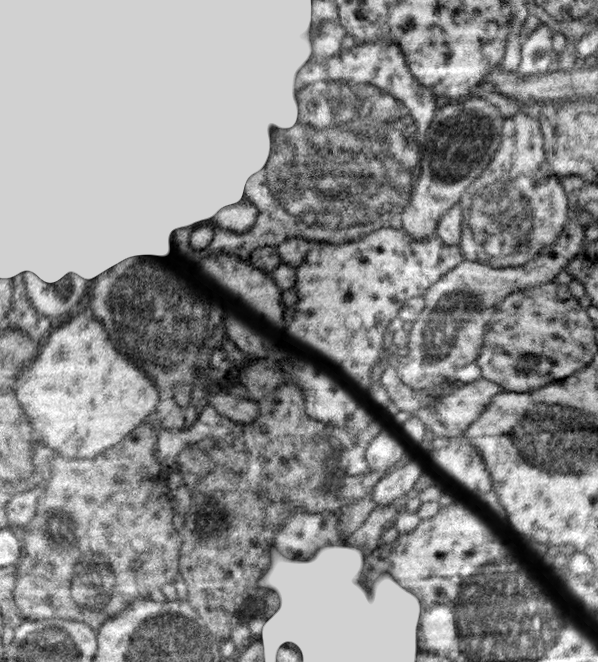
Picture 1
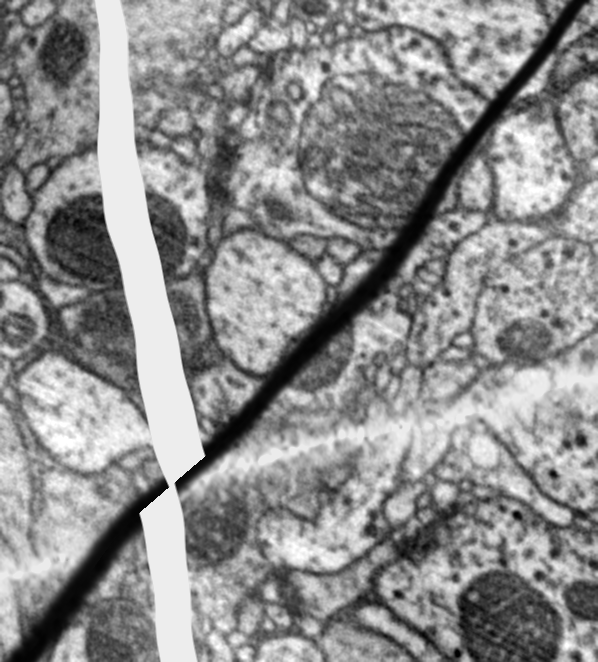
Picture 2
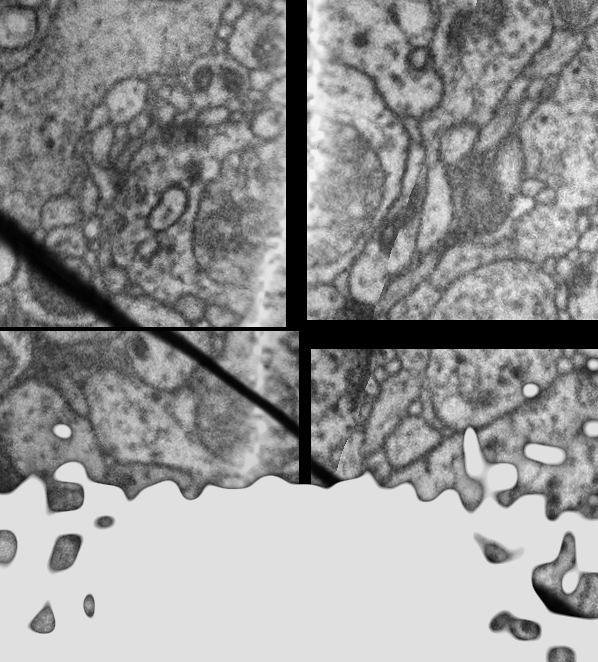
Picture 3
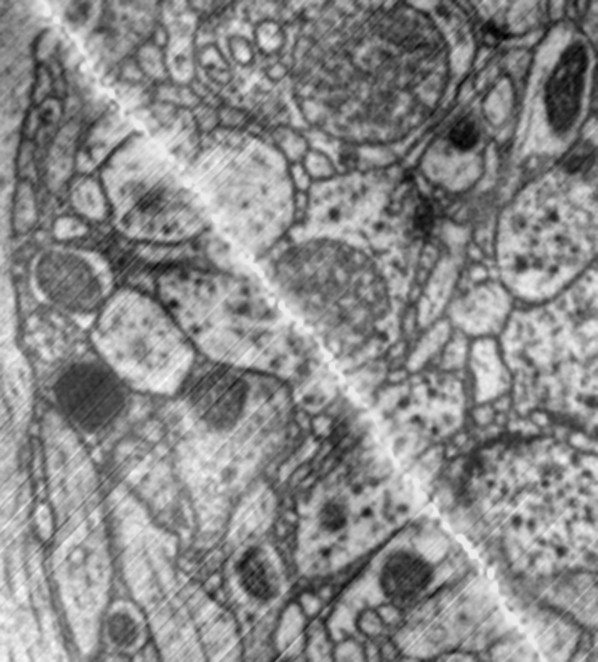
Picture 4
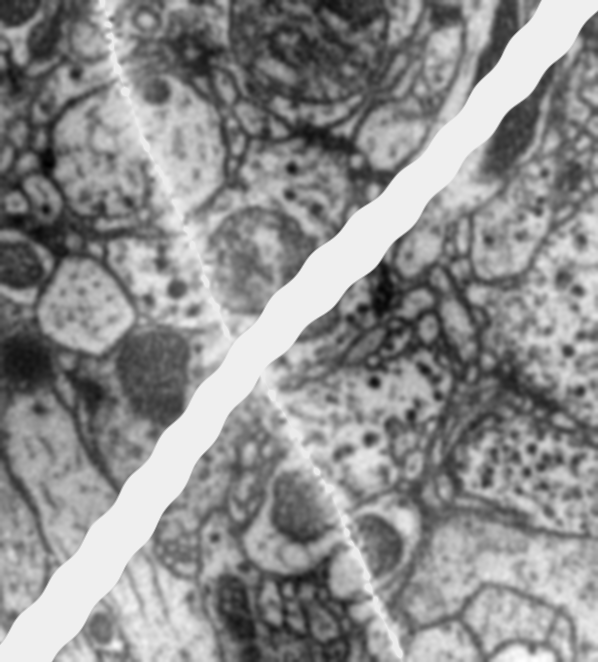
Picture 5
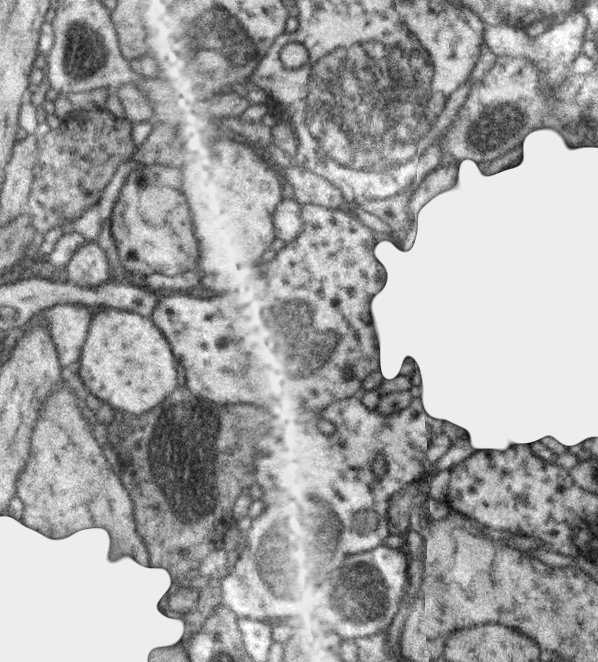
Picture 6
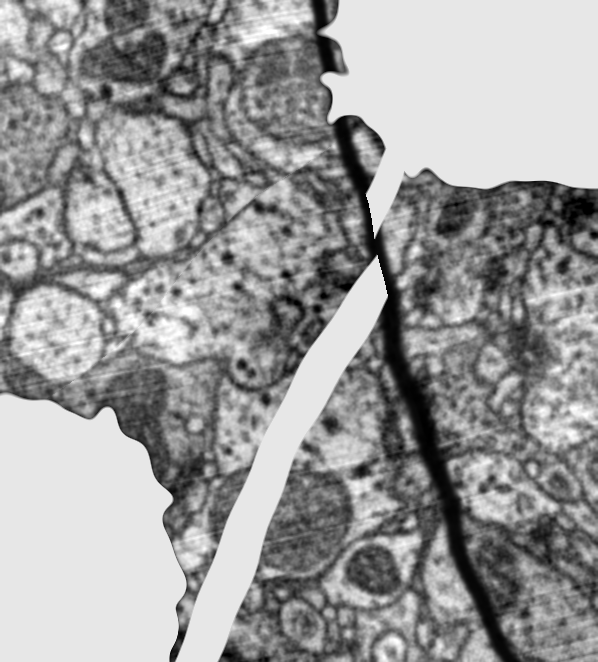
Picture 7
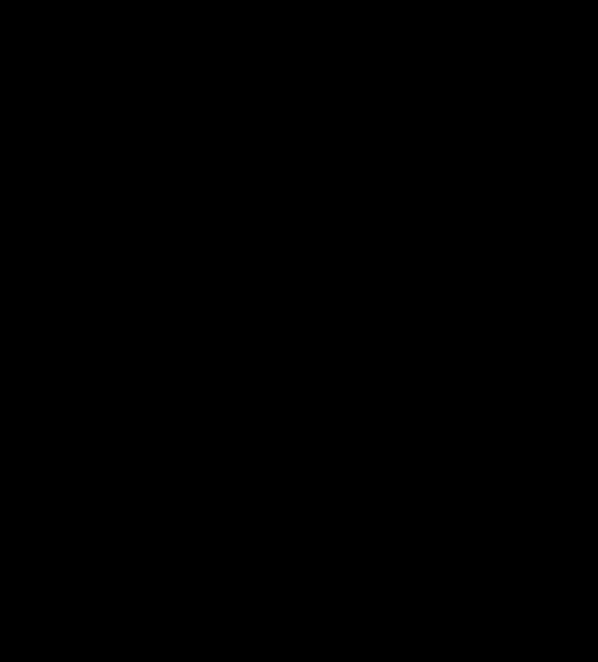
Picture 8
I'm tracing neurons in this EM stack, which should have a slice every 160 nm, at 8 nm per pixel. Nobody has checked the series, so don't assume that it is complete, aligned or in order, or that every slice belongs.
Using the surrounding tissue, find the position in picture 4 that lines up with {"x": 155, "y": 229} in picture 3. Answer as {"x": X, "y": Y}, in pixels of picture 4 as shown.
{"x": 252, "y": 82}

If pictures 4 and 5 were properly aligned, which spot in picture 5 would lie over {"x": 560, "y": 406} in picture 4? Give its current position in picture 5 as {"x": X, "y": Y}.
{"x": 536, "y": 388}

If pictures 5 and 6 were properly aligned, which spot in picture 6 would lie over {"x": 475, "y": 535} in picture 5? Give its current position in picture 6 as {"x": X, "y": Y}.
{"x": 465, "y": 570}

